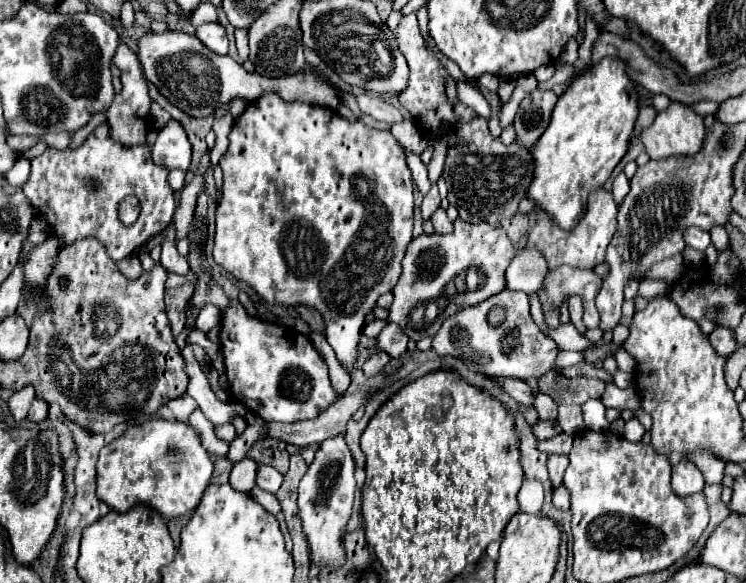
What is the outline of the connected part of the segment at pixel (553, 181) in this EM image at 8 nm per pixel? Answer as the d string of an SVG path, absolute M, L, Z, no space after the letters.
M605 58L605 62L581 72L565 94L559 96L547 130L531 150L535 170L527 198L547 212L563 230L577 226L587 210L589 194L605 184L625 156L637 114L639 96L621 62L609 62L609 58Z

